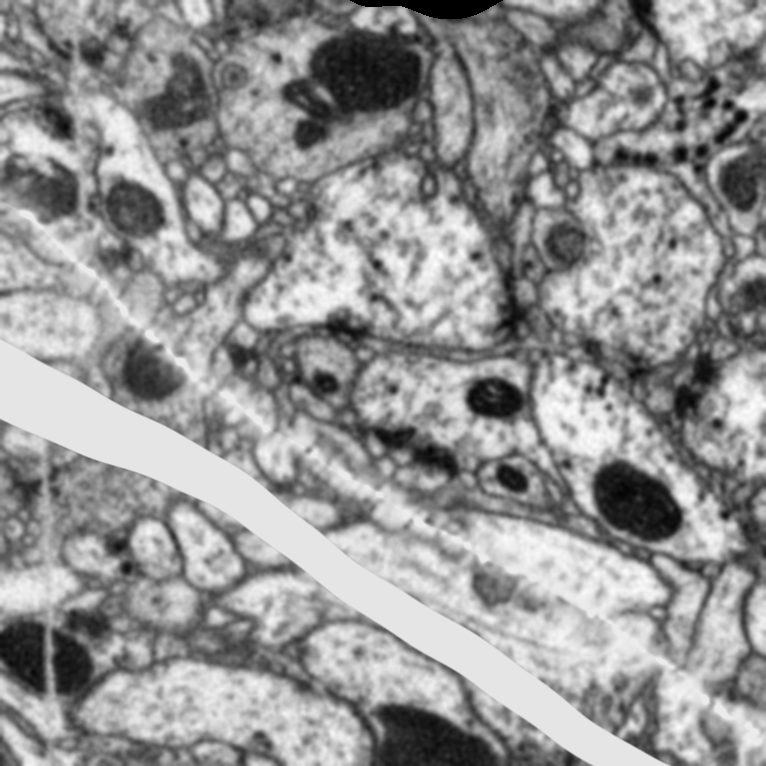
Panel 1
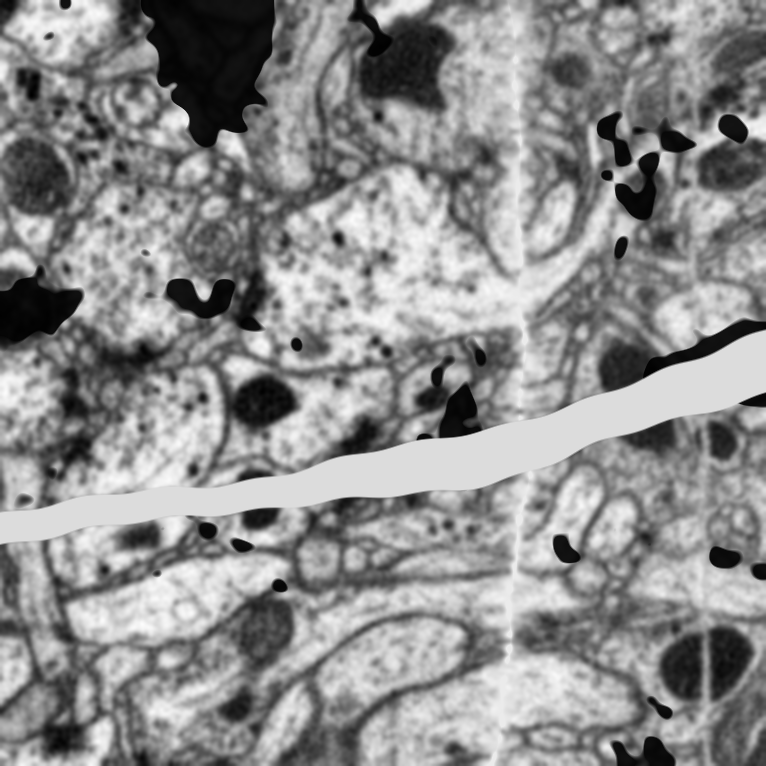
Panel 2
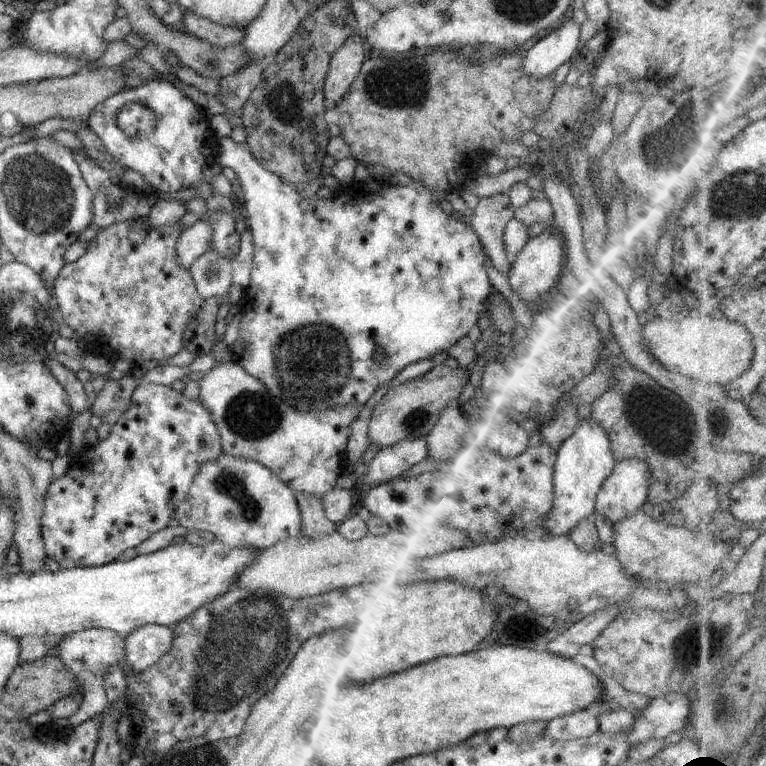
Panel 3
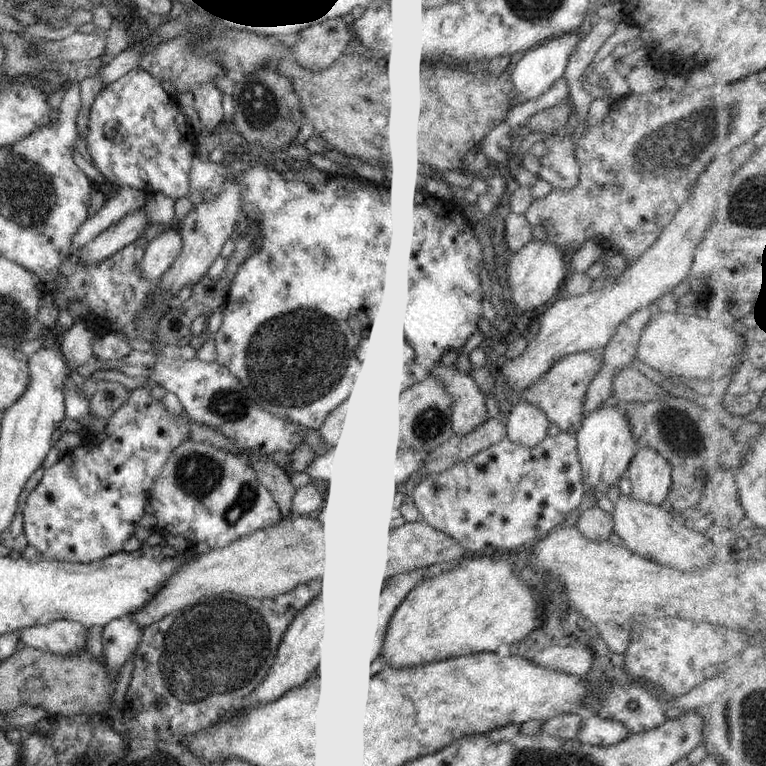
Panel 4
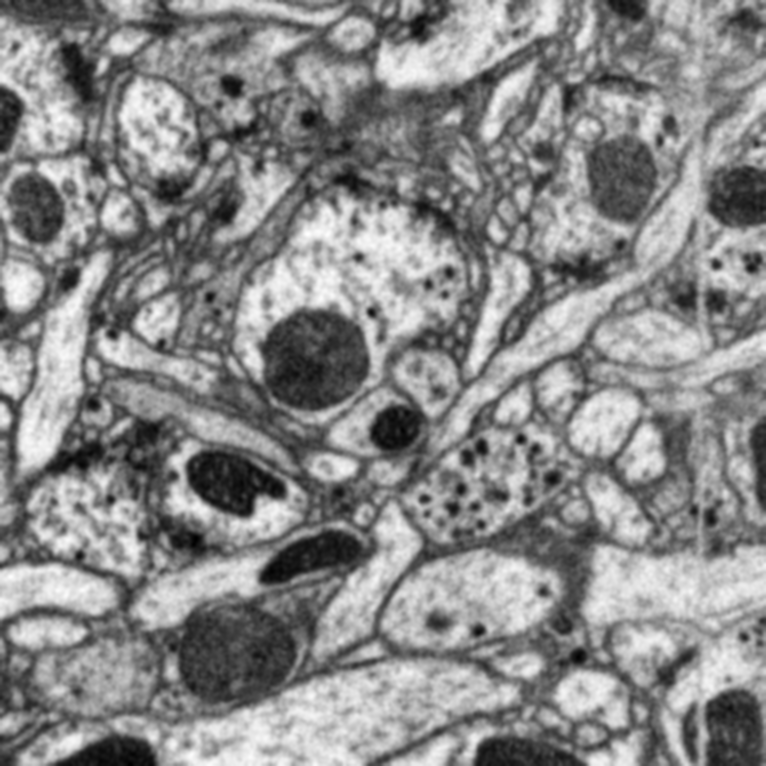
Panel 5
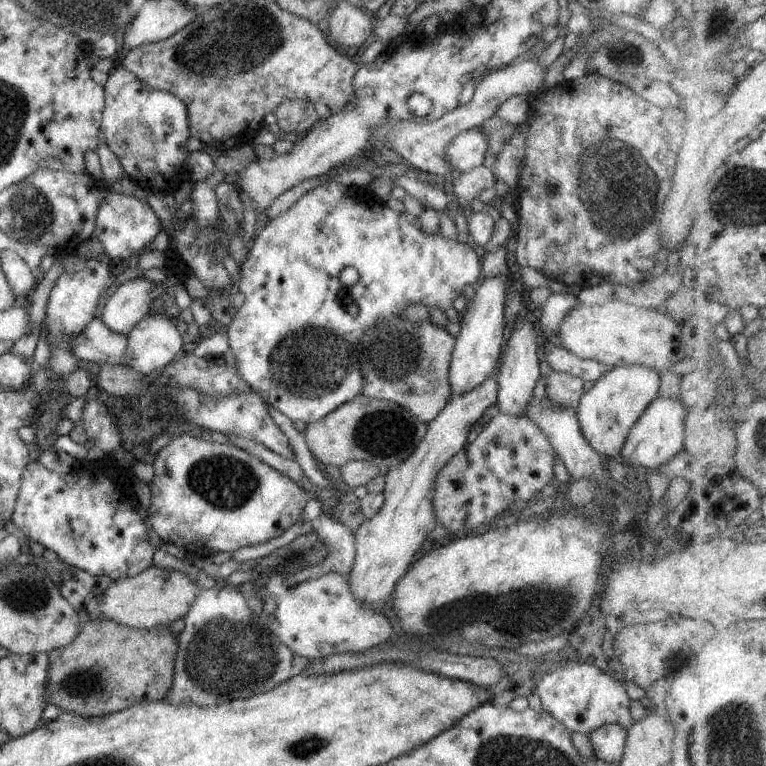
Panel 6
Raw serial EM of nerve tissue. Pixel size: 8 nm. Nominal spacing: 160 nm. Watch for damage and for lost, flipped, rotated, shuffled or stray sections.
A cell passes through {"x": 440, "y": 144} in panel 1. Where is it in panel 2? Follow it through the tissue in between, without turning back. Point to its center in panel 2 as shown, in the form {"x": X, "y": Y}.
{"x": 333, "y": 91}

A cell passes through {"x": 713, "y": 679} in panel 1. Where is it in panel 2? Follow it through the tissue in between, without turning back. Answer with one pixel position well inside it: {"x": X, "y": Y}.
{"x": 22, "y": 478}

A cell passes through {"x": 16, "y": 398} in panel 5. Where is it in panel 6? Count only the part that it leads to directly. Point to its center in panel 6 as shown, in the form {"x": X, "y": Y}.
{"x": 9, "y": 370}

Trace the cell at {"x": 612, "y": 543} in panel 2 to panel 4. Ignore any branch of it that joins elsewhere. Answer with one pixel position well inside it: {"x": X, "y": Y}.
{"x": 648, "y": 479}

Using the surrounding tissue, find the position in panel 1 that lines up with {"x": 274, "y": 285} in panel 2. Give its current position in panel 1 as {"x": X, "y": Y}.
{"x": 501, "y": 284}

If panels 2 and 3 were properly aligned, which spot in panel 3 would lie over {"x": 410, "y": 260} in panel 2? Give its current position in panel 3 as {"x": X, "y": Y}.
{"x": 408, "y": 262}

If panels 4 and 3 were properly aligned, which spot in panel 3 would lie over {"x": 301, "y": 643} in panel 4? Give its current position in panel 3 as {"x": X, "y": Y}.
{"x": 326, "y": 650}

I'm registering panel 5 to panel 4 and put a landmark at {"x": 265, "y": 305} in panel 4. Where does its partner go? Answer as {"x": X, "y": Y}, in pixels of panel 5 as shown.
{"x": 280, "y": 306}

